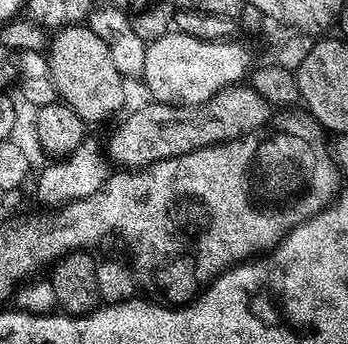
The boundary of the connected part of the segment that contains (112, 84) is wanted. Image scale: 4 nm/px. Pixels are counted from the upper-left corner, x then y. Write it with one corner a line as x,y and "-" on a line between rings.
83,23
71,24
69,28
59,29
51,37
46,48
50,78
56,87
57,97
78,114
85,122
104,120
112,116
124,104
125,77
120,75
110,50
94,30

